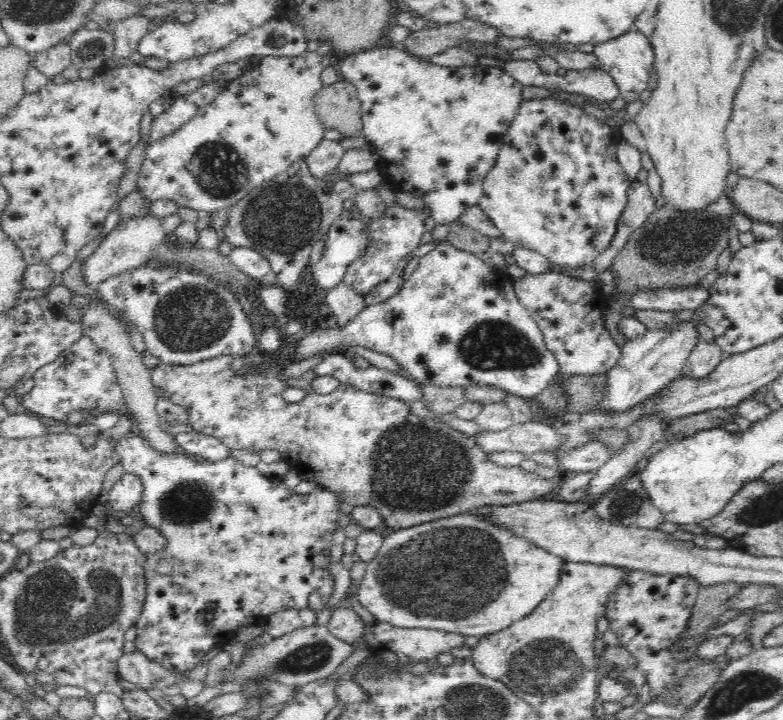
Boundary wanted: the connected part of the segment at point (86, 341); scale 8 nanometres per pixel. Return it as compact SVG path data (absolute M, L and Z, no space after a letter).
M86 335L82 336L69 349L63 350L54 362L39 368L32 376L32 380L34 386L31 391L20 396L20 410L30 414L64 422L68 418L68 414L74 410L85 410L90 415L104 414L104 412L121 414L125 410L125 398L114 372L114 357L110 357L106 351L96 346L94 341Z

